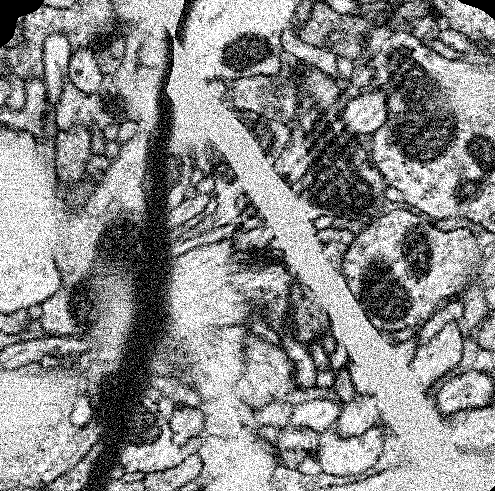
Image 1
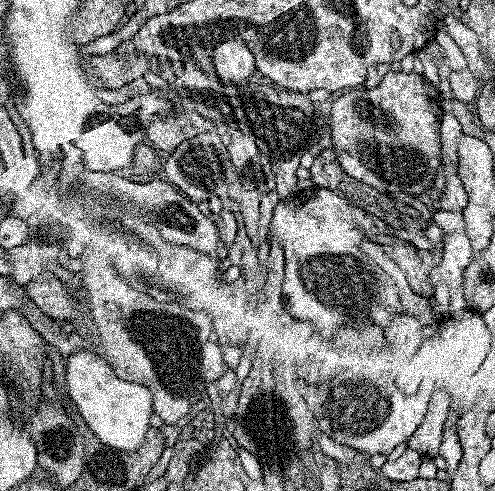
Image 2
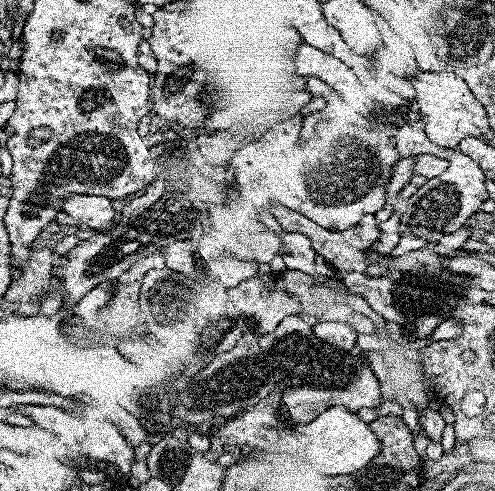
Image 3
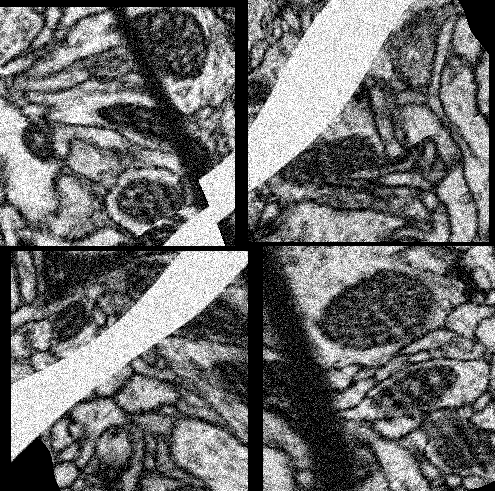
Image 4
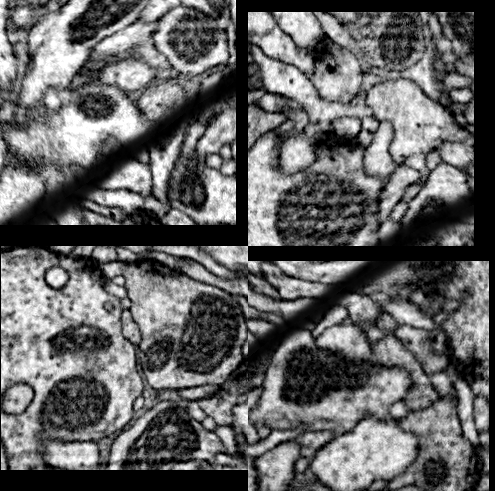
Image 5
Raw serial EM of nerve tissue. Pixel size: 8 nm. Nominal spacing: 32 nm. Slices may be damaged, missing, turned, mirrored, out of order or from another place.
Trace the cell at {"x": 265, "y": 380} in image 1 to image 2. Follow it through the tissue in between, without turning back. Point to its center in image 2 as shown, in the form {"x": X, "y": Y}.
{"x": 404, "y": 257}

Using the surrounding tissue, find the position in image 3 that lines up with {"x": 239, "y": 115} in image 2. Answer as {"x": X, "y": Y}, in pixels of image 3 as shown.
{"x": 145, "y": 238}

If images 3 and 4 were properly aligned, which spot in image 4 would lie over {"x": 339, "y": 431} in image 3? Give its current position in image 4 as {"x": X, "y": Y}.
{"x": 269, "y": 471}

